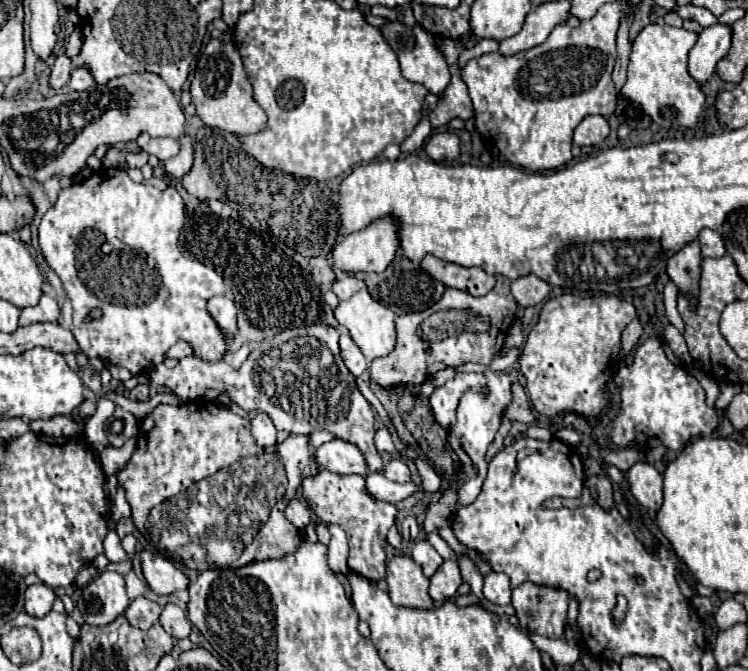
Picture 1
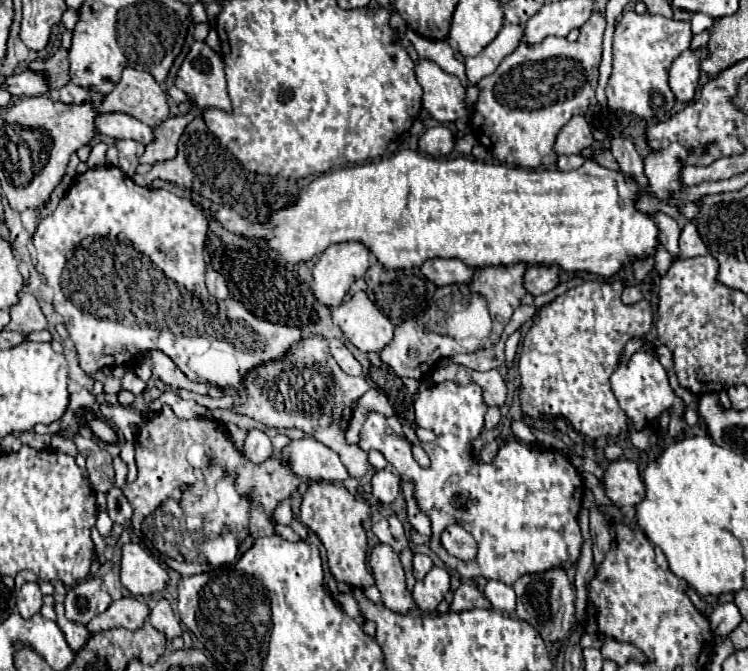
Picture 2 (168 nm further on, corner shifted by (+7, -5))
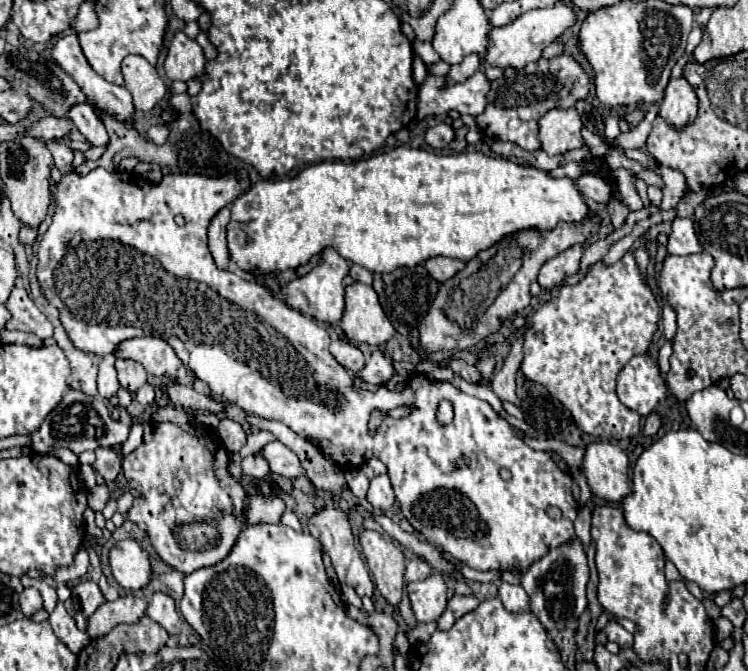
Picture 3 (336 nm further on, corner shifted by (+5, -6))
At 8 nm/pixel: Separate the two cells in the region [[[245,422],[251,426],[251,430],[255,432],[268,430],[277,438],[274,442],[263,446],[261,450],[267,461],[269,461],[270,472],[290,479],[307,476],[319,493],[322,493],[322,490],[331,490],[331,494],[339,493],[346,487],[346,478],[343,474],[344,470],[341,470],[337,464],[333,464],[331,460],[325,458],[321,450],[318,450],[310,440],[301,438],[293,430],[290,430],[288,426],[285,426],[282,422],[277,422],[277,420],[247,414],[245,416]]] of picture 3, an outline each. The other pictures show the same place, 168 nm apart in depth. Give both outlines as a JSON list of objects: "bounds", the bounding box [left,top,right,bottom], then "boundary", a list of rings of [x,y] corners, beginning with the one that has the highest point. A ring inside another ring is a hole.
[{"bounds":[245,414,346,494],"boundary":[[[247,414],[245,422],[255,432],[259,430],[272,432],[277,438],[276,440],[279,440],[285,446],[288,446],[290,450],[297,453],[301,465],[306,470],[307,478],[319,493],[322,493],[322,490],[331,490],[331,494],[339,493],[346,487],[344,470],[341,470],[337,464],[333,464],[331,460],[325,458],[321,450],[318,450],[310,440],[301,438],[293,430],[290,430],[288,426],[285,426],[282,422],[277,422],[277,420]]]},{"bounds":[261,440,306,479],"boundary":[[[279,440],[263,446],[261,451],[269,461],[270,472],[290,479],[306,476],[306,470],[301,465],[297,453],[290,450],[288,446],[285,446]]]}]

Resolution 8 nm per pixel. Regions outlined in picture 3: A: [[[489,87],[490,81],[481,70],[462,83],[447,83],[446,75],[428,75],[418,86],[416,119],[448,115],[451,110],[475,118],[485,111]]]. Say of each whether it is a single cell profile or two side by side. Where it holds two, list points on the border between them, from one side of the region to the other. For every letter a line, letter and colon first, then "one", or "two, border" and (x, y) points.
A: one

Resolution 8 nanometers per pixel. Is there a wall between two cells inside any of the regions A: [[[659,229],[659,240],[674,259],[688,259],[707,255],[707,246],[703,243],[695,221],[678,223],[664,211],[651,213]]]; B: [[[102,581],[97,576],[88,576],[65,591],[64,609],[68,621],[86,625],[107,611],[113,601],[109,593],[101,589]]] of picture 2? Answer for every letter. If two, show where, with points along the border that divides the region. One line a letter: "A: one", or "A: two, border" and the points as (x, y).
A: two, border (681, 223), (677, 240), (679, 257)
B: one

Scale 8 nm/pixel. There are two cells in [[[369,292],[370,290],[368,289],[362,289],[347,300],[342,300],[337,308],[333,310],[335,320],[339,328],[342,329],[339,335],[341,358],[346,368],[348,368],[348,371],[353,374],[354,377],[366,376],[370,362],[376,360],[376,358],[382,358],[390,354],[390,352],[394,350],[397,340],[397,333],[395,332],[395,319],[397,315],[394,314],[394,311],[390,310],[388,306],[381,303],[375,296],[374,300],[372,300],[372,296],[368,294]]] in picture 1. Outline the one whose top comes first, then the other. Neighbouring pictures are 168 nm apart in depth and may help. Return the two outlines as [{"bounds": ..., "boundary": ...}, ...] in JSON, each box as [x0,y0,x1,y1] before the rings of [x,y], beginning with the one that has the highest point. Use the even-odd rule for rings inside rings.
[{"bounds":[333,289,397,362],"boundary":[[[362,289],[347,300],[342,300],[333,310],[333,314],[339,328],[348,331],[354,343],[364,354],[366,361],[371,362],[376,358],[387,356],[394,350],[397,340],[397,333],[395,332],[397,315],[375,296],[372,300],[369,292],[368,289]]]},{"bounds":[339,330,370,377],"boundary":[[[340,330],[339,348],[341,358],[348,371],[354,377],[366,376],[370,362],[366,361],[364,354],[362,354],[357,344],[354,343],[348,331]]]}]

